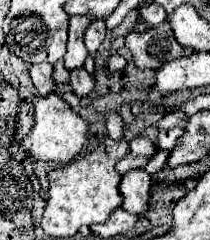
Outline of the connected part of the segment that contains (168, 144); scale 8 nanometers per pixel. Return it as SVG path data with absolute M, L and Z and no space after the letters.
M172 128L172 130L162 130L158 136L158 148L162 150L172 150L178 144L178 138L184 134L182 128Z

